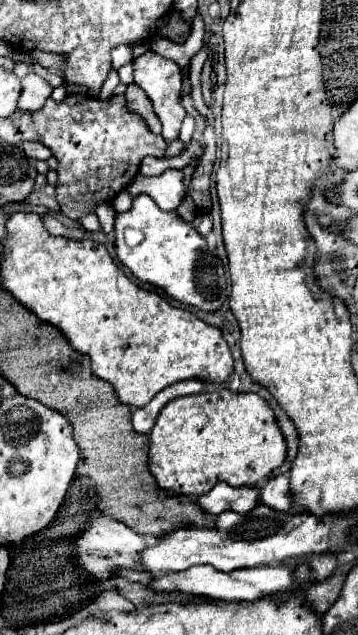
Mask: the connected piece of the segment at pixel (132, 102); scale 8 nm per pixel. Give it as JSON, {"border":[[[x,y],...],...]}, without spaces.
{"border":[[[127,85],[127,91],[125,91],[125,97],[127,97],[127,105],[131,111],[139,113],[145,123],[149,125],[149,129],[153,133],[161,133],[161,123],[159,123],[159,117],[155,117],[155,109],[151,107],[151,101],[147,99],[145,91],[139,87],[139,85]]]}

